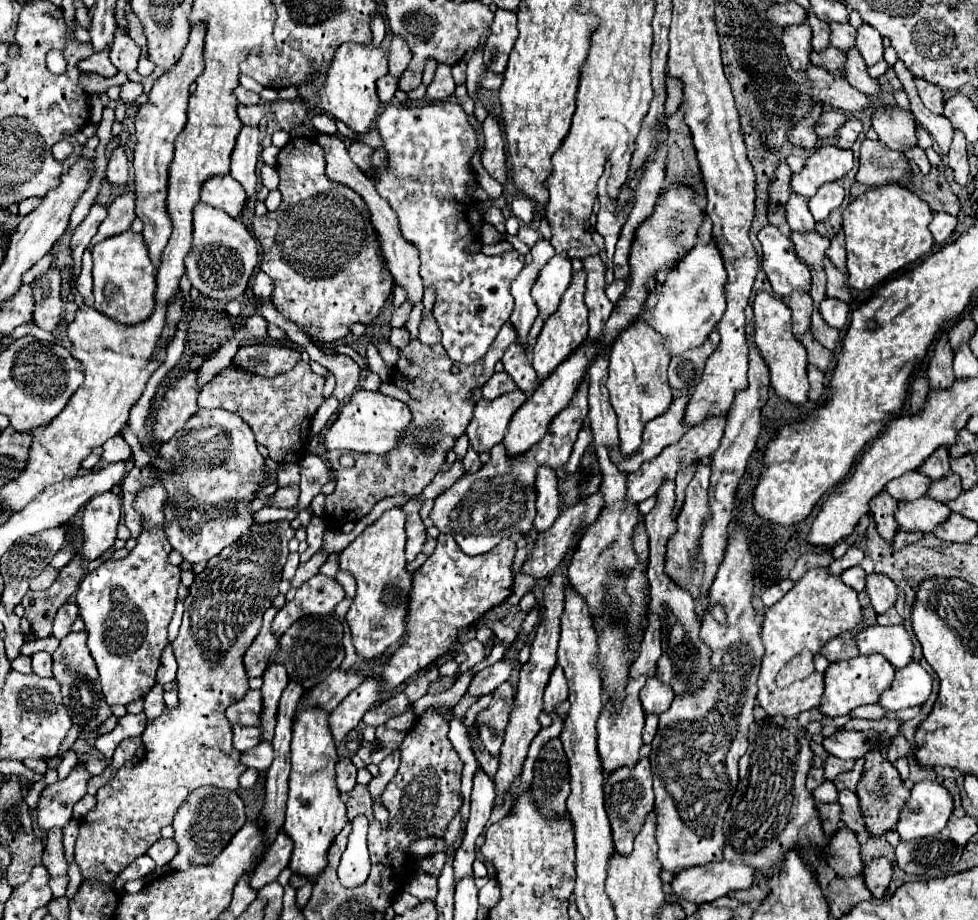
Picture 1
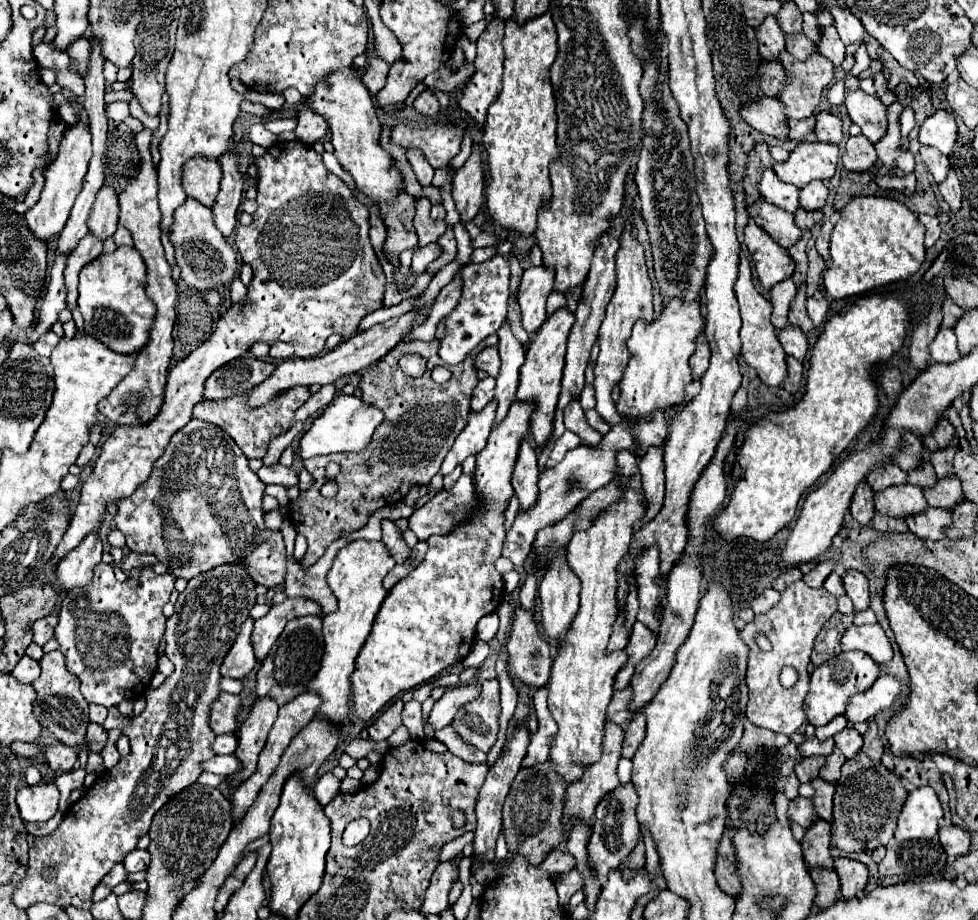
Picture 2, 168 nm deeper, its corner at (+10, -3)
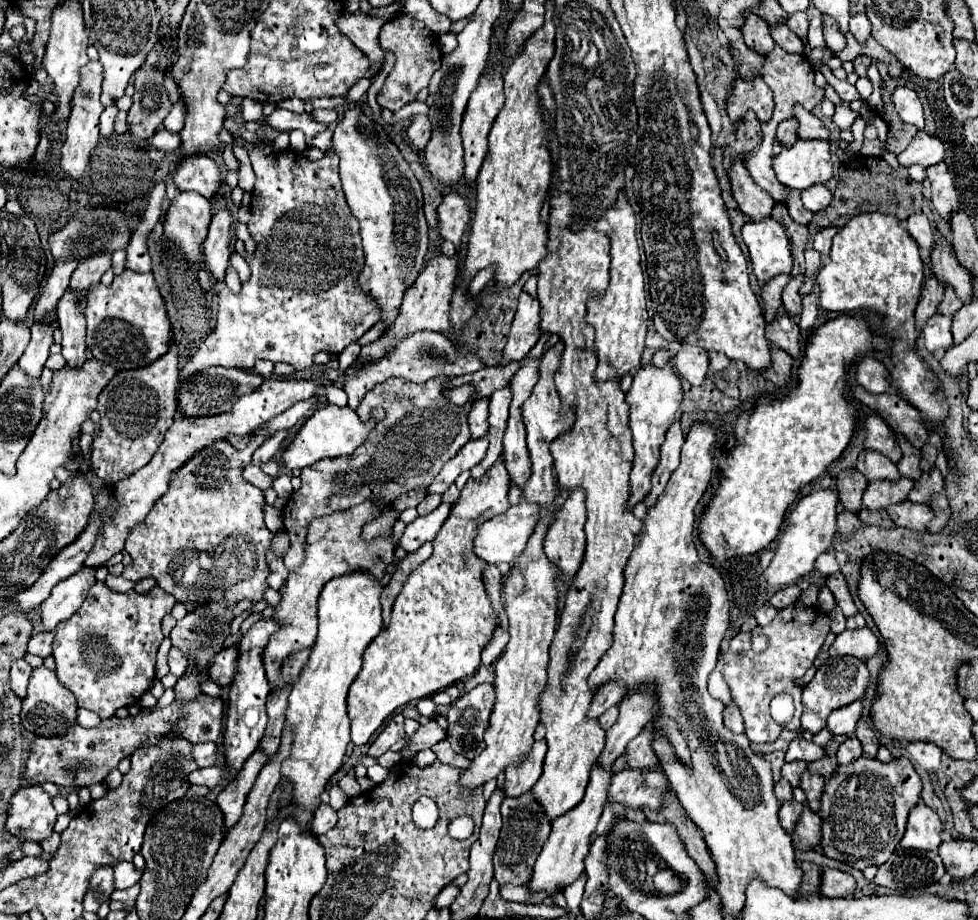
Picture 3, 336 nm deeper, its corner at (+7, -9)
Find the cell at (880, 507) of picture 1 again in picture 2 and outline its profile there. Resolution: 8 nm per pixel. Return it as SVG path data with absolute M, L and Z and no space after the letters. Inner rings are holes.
M861 481L857 485L857 489L855 489L853 501L849 505L849 513L853 515L855 521L859 521L861 527L865 527L873 519L873 515L875 515L875 511L873 511L873 495L875 493L867 485L867 481Z

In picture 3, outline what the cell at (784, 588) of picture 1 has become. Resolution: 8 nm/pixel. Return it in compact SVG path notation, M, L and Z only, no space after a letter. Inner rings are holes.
M762 605L756 613L754 613L754 617L756 617L756 621L758 621L758 625L760 627L764 627L764 625L768 625L774 617L776 617L776 613L778 613L778 609L776 607L772 607L772 605Z

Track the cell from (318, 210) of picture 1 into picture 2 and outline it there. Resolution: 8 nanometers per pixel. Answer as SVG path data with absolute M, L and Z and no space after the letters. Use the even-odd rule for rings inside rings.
M293 139L277 141L261 157L255 159L257 167L257 211L247 227L239 227L235 235L235 245L245 263L253 267L253 281L247 287L247 295L239 305L231 305L217 321L211 337L169 369L165 401L159 415L147 425L117 427L101 447L101 455L95 461L95 469L81 489L79 505L73 513L67 533L53 553L53 565L57 565L69 551L79 547L79 543L89 535L97 533L105 521L107 505L117 503L133 495L133 491L151 475L153 463L163 455L169 439L175 431L191 421L193 407L201 401L203 383L217 367L239 359L251 349L253 343L263 341L271 345L273 341L283 341L295 345L295 357L309 359L325 351L325 341L329 335L337 333L343 339L357 333L359 321L377 311L383 305L385 273L369 241L369 211L353 195L353 191L331 171L325 169L321 155L311 149L311 145Z

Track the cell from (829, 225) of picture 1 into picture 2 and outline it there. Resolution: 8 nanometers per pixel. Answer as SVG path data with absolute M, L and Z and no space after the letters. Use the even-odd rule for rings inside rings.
M801 207L795 211L795 225L799 229L813 229L823 219L823 213L817 211L803 211Z

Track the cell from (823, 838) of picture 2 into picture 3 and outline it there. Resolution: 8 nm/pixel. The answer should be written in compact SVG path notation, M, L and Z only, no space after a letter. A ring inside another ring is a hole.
M804 807L802 815L796 823L796 829L792 833L794 849L810 851L816 845L820 845L820 823L822 823L822 819L816 813L812 813L808 807Z

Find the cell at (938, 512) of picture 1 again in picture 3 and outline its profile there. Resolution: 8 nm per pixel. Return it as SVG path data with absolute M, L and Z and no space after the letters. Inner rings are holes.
M902 477L898 481L874 481L864 491L864 507L876 511L886 509L888 505L898 505L908 499L908 493L912 491L914 481Z

